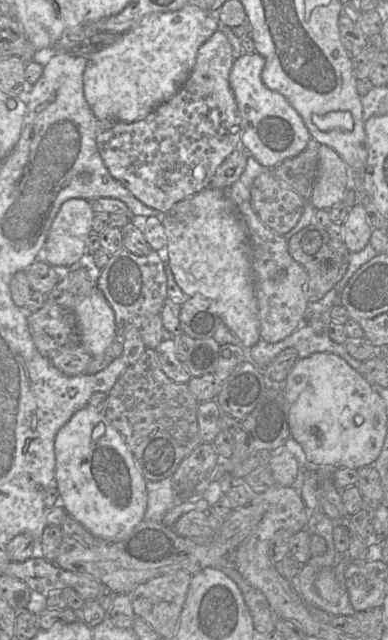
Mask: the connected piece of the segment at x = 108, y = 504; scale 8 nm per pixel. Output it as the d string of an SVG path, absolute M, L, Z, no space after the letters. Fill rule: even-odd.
M86 406L59 429L54 443L55 486L72 518L94 536L121 539L140 523L147 507L146 479L123 436L103 412Z

